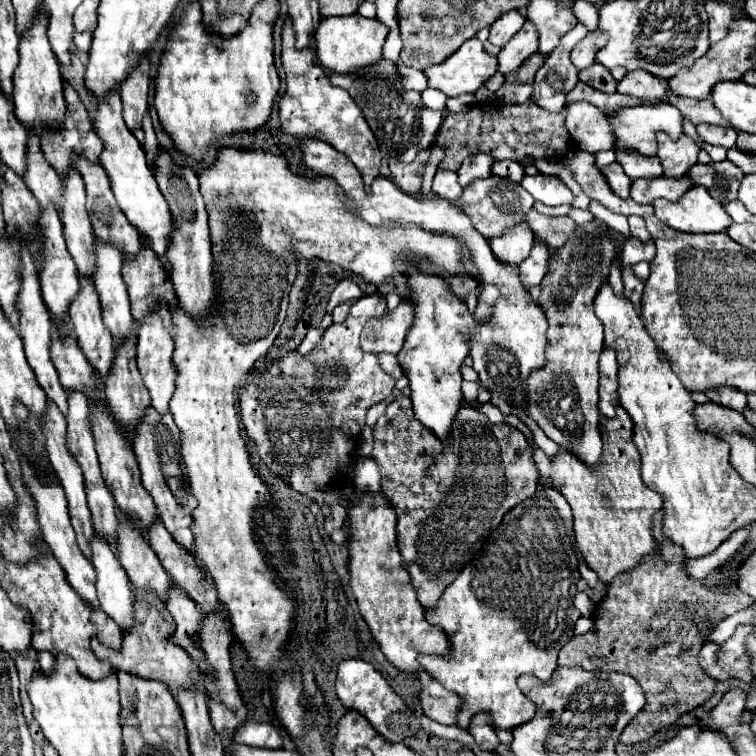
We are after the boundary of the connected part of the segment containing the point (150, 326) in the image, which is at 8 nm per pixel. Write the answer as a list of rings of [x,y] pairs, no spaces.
[[[156,309],[156,313],[152,313],[152,317],[148,317],[148,321],[144,321],[144,325],[140,325],[138,331],[138,369],[142,373],[146,389],[150,391],[152,407],[158,413],[168,413],[168,401],[174,393],[174,383],[176,383],[176,369],[172,365],[174,339],[170,335],[168,323],[170,323],[168,309]]]

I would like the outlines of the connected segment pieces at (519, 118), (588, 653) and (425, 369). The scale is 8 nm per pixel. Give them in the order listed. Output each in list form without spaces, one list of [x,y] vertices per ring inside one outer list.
[[[530,99],[528,103],[522,105],[492,101],[476,105],[466,113],[448,113],[436,137],[436,145],[442,145],[446,149],[446,157],[440,163],[440,169],[456,171],[460,169],[462,161],[474,153],[490,153],[498,161],[502,159],[522,161],[526,157],[562,159],[570,151],[572,139],[564,125],[564,111],[548,113]]]
[[[656,513],[653,516],[652,534],[660,544],[658,553],[652,557],[644,557],[642,565],[636,565],[632,573],[622,573],[620,577],[614,577],[606,585],[606,597],[596,605],[592,613],[594,629],[588,631],[586,635],[570,639],[570,643],[560,651],[560,657],[558,657],[560,665],[580,665],[580,667],[588,665],[588,657],[594,657],[594,655],[608,657],[612,671],[628,673],[640,683],[640,687],[646,693],[646,705],[620,733],[620,743],[624,745],[648,741],[656,731],[660,731],[662,727],[670,727],[680,715],[700,707],[704,701],[712,697],[716,681],[702,671],[698,663],[698,651],[708,641],[708,635],[714,631],[714,627],[722,619],[726,619],[736,611],[748,609],[752,605],[752,599],[740,589],[734,589],[734,585],[730,587],[730,593],[722,593],[722,587],[708,589],[700,585],[698,579],[686,577],[682,569],[682,563],[686,561],[686,557],[680,547],[676,547],[668,539],[663,541],[662,519],[658,516],[656,518],[655,515]]]
[[[414,267],[408,273],[408,289],[414,303],[414,325],[398,353],[398,363],[410,381],[410,399],[418,421],[434,431],[440,441],[444,441],[456,411],[462,407],[460,365],[470,353],[470,333],[476,321],[464,299],[456,297],[450,291],[450,285],[438,275],[428,275]]]

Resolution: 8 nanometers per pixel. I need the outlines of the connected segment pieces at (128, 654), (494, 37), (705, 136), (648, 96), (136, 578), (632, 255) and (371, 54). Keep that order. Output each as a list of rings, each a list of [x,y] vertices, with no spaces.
[[[134,599],[134,613],[136,613],[136,625],[132,627],[132,633],[124,633],[124,645],[120,649],[104,649],[104,645],[94,643],[96,655],[108,657],[110,665],[118,669],[126,669],[132,675],[164,681],[168,683],[168,687],[192,685],[192,679],[196,679],[196,663],[174,641],[174,621],[168,615],[166,607],[160,605],[160,601]]]
[[[508,11],[508,13],[502,13],[490,27],[490,37],[488,41],[494,43],[494,45],[504,45],[508,39],[512,39],[524,25],[526,21],[526,15],[522,11]]]
[[[702,123],[696,127],[700,139],[704,143],[712,143],[712,145],[722,145],[726,149],[732,149],[736,147],[736,129],[732,127],[718,127],[718,125],[708,125],[708,123]]]
[[[644,69],[630,71],[620,83],[618,83],[618,93],[640,97],[644,101],[656,101],[666,93],[666,87],[658,77]]]
[[[124,513],[120,515],[120,525],[116,529],[114,545],[116,555],[126,569],[132,587],[138,597],[144,597],[148,591],[156,593],[162,601],[166,601],[166,593],[170,589],[170,577],[160,565],[154,549],[150,547],[146,537],[140,537],[140,529],[132,529],[128,521],[124,521]]]
[[[634,237],[626,239],[624,245],[620,247],[620,263],[622,265],[636,265],[640,261],[652,261],[654,257],[654,243],[642,243]]]
[[[360,15],[348,17],[324,17],[316,29],[316,55],[318,63],[336,73],[352,73],[362,67],[374,65],[382,57],[382,45],[388,35],[388,27],[378,19],[366,19]]]

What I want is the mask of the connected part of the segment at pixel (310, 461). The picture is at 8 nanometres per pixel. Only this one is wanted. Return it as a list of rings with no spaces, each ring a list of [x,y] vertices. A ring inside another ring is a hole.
[[[378,293],[362,295],[358,301],[350,305],[350,311],[344,323],[330,325],[324,331],[320,345],[312,353],[308,353],[306,357],[300,357],[298,351],[288,351],[280,361],[274,361],[272,367],[262,373],[256,387],[250,387],[250,381],[248,381],[240,391],[242,421],[244,421],[248,437],[256,443],[256,451],[260,459],[276,475],[286,477],[292,489],[314,499],[324,511],[324,515],[330,515],[328,505],[324,503],[324,491],[328,483],[346,479],[342,467],[352,459],[352,451],[364,427],[366,411],[372,405],[384,401],[392,393],[394,383],[396,383],[388,373],[380,369],[378,357],[372,353],[364,353],[358,343],[364,323],[384,313],[386,313],[386,299],[382,295]]]

